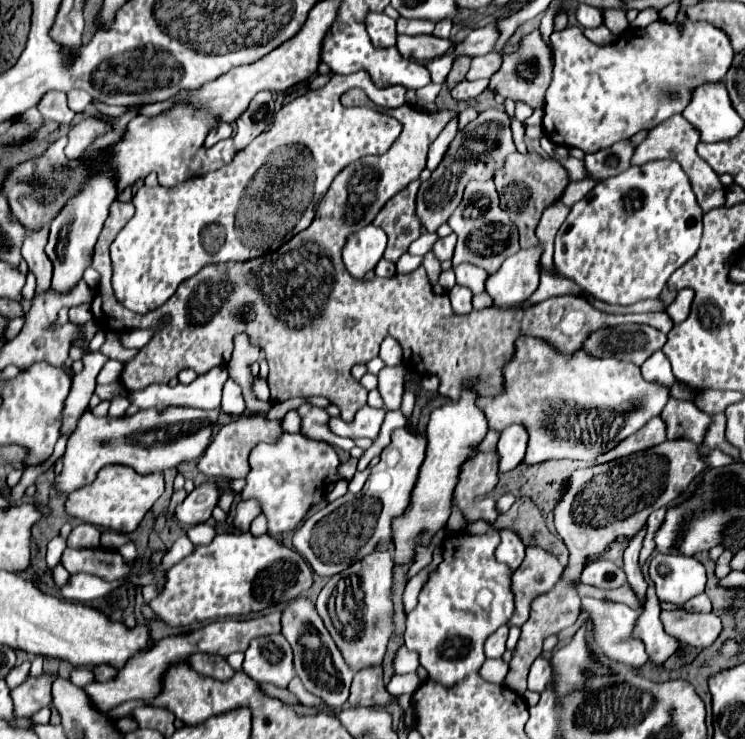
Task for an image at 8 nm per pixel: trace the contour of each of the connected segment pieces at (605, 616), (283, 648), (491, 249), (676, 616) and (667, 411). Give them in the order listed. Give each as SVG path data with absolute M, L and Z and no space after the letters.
M583 597L581 611L585 611L589 615L589 619L593 621L597 643L599 643L599 627L601 627L601 653L605 653L609 659L623 663L623 665L629 665L629 667L645 665L645 661L647 661L645 645L641 639L637 639L633 635L637 619L641 615L639 609L633 609L633 607L623 605L623 603L605 603L605 601L595 601L595 599Z
M283 635L253 639L245 651L243 671L257 683L273 683L285 689L295 677L291 645Z
M467 195L463 197L461 205L455 209L453 217L447 223L459 237L455 255L453 255L453 267L461 263L471 263L471 265L483 267L487 273L497 273L501 263L521 249L517 225L499 207L499 197L469 197Z
M685 609L661 611L661 621L669 635L675 635L677 639L681 639L683 643L687 643L695 649L709 647L723 629L721 621L715 613L697 615L697 613L685 611Z
M669 399L661 417L667 423L669 439L691 439L695 443L703 443L711 425L711 417L701 413L689 399Z

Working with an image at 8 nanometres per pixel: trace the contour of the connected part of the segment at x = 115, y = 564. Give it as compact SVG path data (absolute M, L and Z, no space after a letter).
M67 547L61 557L61 565L71 573L89 573L105 581L123 581L131 573L131 565L119 551L113 549L71 549Z

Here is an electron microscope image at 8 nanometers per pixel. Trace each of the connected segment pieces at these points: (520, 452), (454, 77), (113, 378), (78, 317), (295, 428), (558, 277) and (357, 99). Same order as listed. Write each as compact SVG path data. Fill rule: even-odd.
M511 425L501 433L497 453L499 453L499 473L515 469L525 455L527 433L521 425Z
M459 55L459 57L455 57L453 67L451 67L449 75L447 75L447 85L449 85L451 89L455 87L455 83L459 83L459 81L465 79L465 75L467 75L467 71L469 71L469 65L471 65L471 57L469 57L469 55Z
M107 361L105 367L101 369L99 377L97 377L97 383L99 383L99 385L117 383L119 377L121 377L121 371L123 371L123 363L121 363L121 361Z
M80 305L69 309L69 320L77 325L83 325L93 318L88 305Z
M291 409L291 411L283 417L283 421L287 423L287 425L285 425L285 431L289 431L289 433L299 433L299 431L301 431L301 417L299 417L299 413L297 413L295 409Z
M555 267L553 269L545 269L545 271L541 271L541 285L539 285L539 289L531 295L531 299L529 299L529 303L533 305L533 303L539 303L539 301L545 301L545 299L549 299L549 297L553 297L553 295L565 295L565 293L569 293L569 295L585 297L587 293L577 285L577 283L573 283L573 281L569 281L565 275L561 275Z
M349 89L349 91L341 97L341 103L343 103L345 107L351 107L351 105L369 105L369 107L375 107L361 89Z

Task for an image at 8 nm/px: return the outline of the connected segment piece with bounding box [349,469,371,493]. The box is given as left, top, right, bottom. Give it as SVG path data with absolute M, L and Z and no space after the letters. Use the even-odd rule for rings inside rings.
M371 469L357 471L357 473L353 475L353 479L351 479L351 483L349 483L349 491L351 491L351 493L357 493L357 491L363 489L363 485L365 485L365 481L367 481L367 477L369 477L369 471L371 471Z

